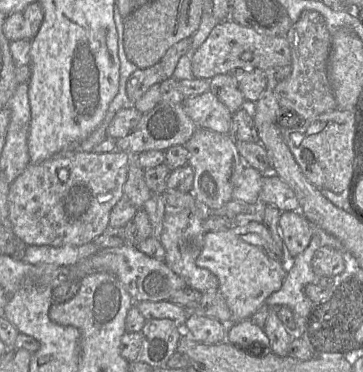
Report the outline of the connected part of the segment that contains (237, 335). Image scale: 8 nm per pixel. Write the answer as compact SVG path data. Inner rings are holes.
M250 319L230 324L226 332L226 341L233 345L239 345L241 349L252 345L249 349L253 349L252 353L255 355L266 355L271 352L269 338L264 329ZM254 343L260 343L262 350Z

